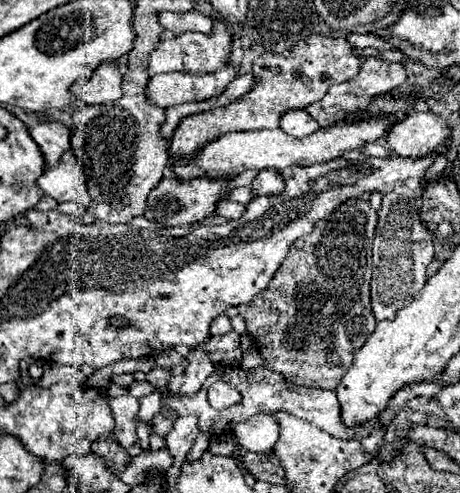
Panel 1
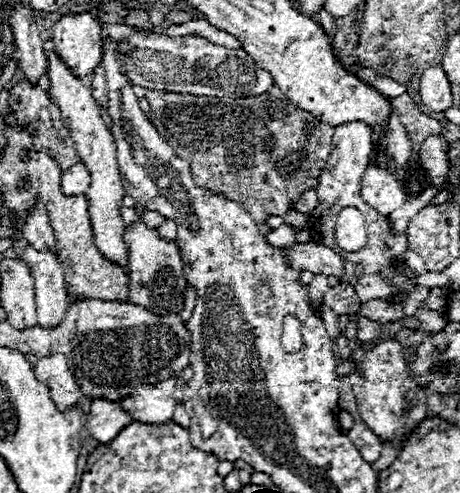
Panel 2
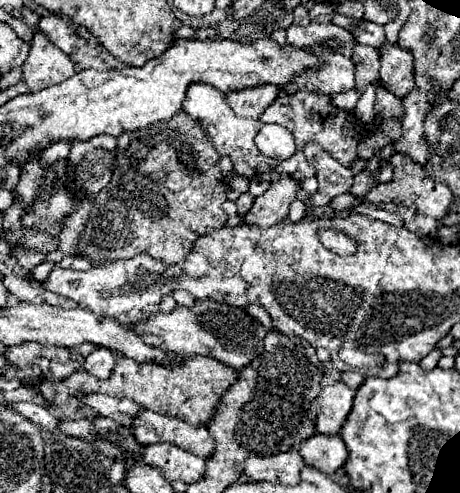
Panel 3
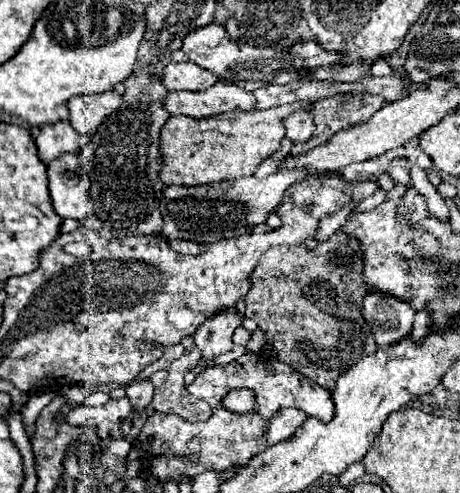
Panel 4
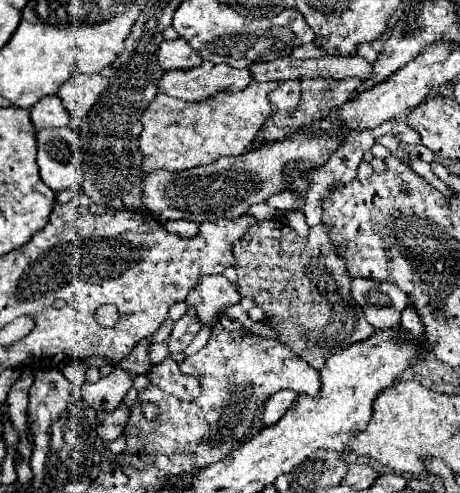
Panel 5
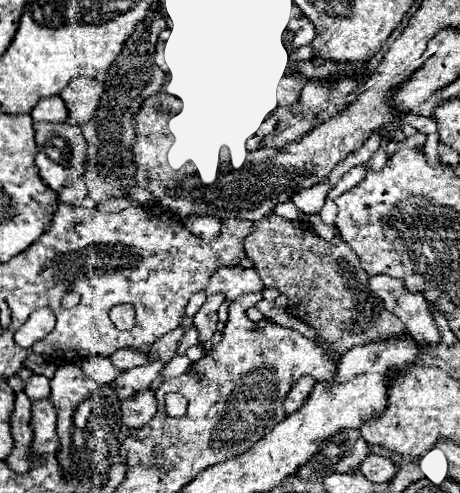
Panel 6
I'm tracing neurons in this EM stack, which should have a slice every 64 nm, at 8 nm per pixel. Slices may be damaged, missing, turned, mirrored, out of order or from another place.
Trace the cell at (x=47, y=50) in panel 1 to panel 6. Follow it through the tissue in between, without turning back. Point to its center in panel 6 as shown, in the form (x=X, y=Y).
(x=79, y=16)

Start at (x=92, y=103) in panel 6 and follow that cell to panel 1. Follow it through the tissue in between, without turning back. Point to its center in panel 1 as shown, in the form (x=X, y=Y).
(x=104, y=87)

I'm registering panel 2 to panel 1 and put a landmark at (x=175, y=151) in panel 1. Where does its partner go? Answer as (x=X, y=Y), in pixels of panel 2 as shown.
(x=109, y=293)

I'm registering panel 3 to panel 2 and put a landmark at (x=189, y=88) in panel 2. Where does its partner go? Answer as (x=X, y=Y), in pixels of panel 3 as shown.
(x=74, y=217)

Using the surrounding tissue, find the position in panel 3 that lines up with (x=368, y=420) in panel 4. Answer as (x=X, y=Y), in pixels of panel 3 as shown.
(x=163, y=68)

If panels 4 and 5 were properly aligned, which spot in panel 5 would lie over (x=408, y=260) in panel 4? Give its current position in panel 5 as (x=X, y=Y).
(x=398, y=236)

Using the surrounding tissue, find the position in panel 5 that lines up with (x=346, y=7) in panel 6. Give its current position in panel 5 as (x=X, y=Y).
(x=342, y=7)

